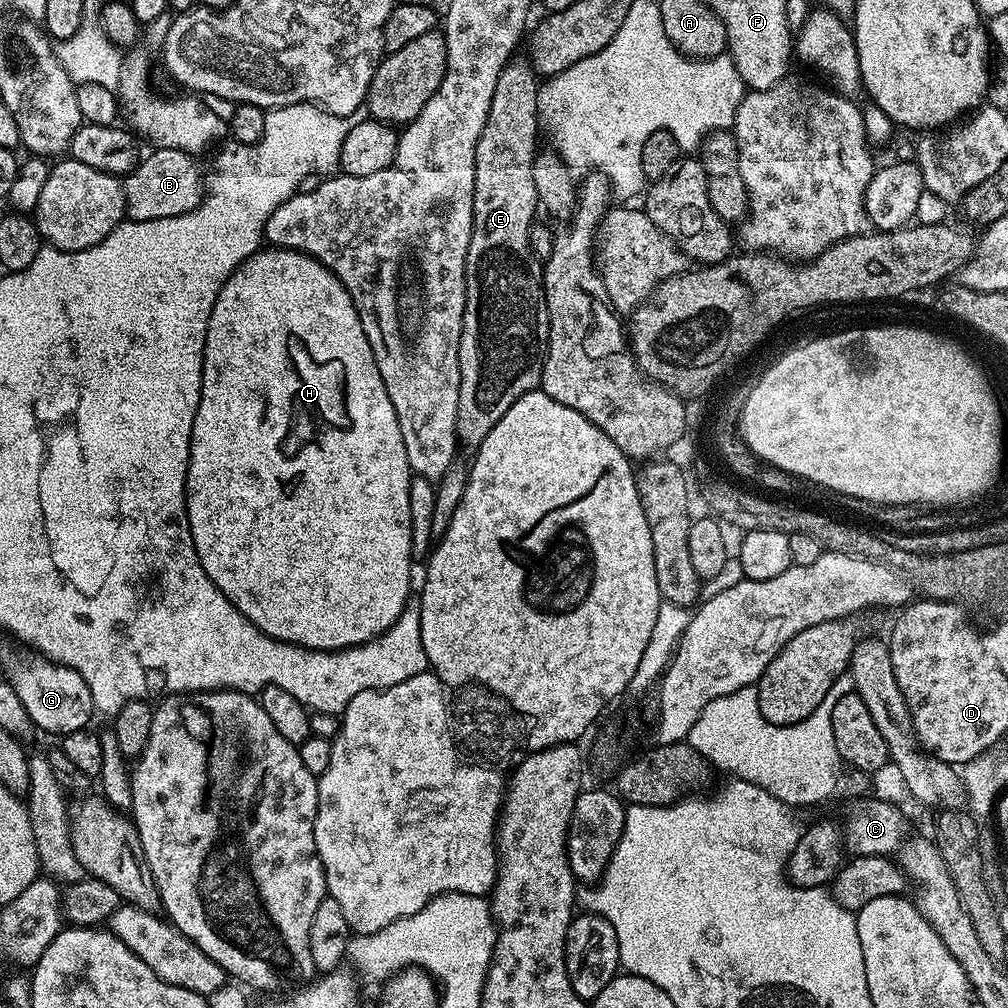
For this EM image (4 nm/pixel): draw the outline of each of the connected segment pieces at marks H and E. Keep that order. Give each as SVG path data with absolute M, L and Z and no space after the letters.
M275 246L261 247L259 252L239 264L230 274L230 278L222 286L218 298L214 302L214 310L210 314L210 326L206 330L206 346L204 347L204 361L202 362L202 390L198 402L198 414L194 414L194 430L192 431L192 445L190 446L190 458L188 459L188 473L184 483L184 501L186 502L186 514L190 534L194 542L194 550L198 554L198 562L202 562L202 570L226 594L228 601L239 610L258 630L262 630L270 638L281 640L287 644L297 644L303 648L313 648L319 652L336 652L340 648L356 648L359 644L365 644L367 640L373 640L380 636L398 622L402 610L408 607L412 592L412 531L410 530L410 482L413 478L410 458L406 458L406 442L402 442L402 426L398 426L398 414L394 414L394 402L390 402L390 394L386 394L386 386L382 382L382 374L376 365L374 350L366 338L366 330L362 330L360 311L354 306L346 286L331 272L322 262L315 260L313 256L307 256L305 252L295 252L292 248L278 248Z
M509 59L507 66L498 74L498 86L494 86L494 98L490 102L490 110L486 114L486 126L482 126L482 134L476 147L476 169L474 170L474 206L472 207L472 233L470 246L466 250L464 263L464 317L462 318L462 334L458 342L458 370L460 385L458 386L458 418L456 419L456 439L461 449L475 450L482 446L486 434L498 426L498 418L522 398L522 394L535 392L540 388L540 375L544 369L544 349L548 346L548 307L544 297L544 269L541 261L533 256L528 232L537 219L538 201L534 190L534 166L538 145L536 135L541 135L540 111L538 110L538 73L527 59Z

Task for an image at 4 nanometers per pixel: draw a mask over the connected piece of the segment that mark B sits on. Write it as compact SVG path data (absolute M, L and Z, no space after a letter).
M159 146L151 149L148 157L123 177L124 210L129 220L161 220L174 218L194 210L206 195L206 176L200 173L195 155L182 150L170 150Z

